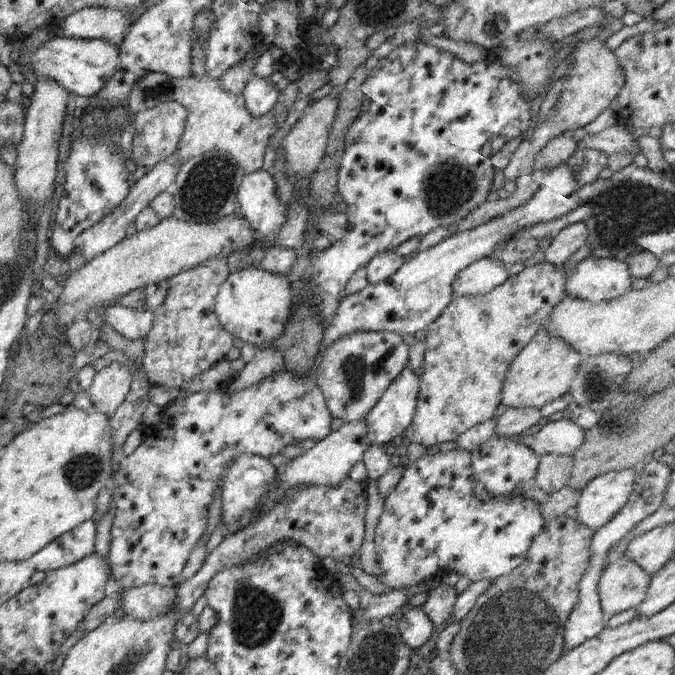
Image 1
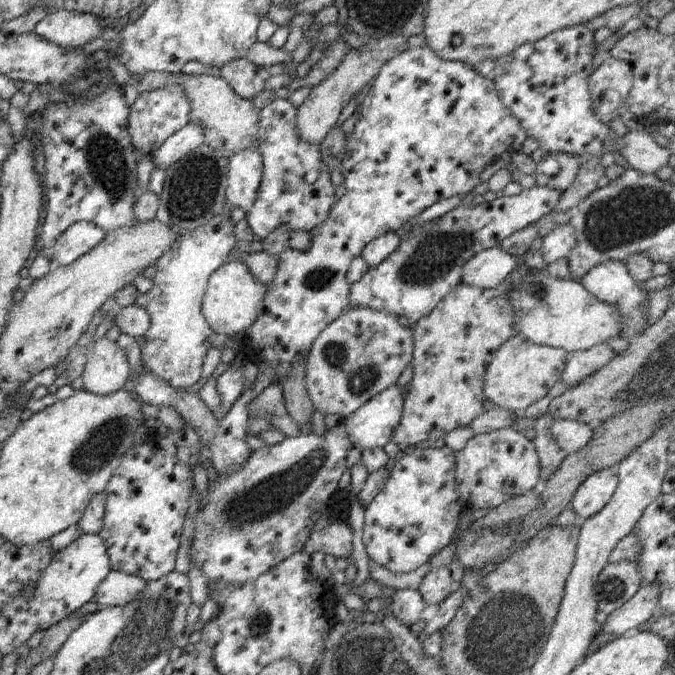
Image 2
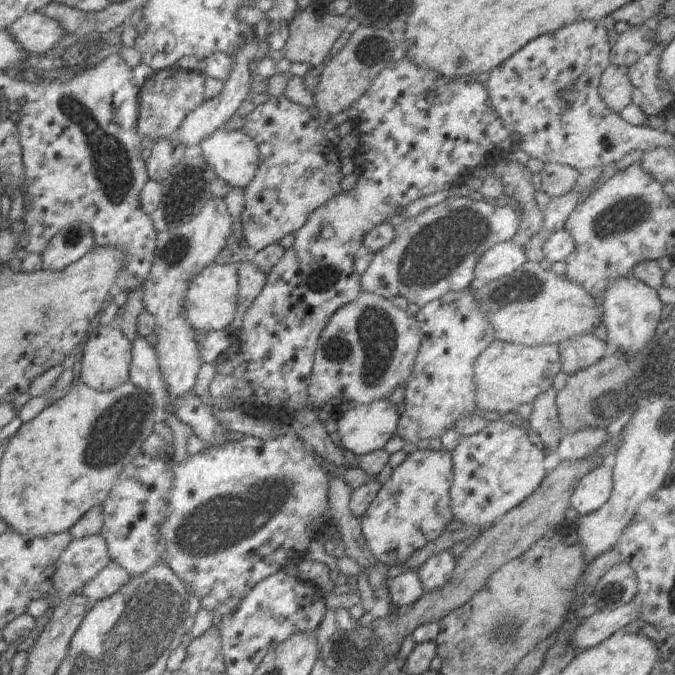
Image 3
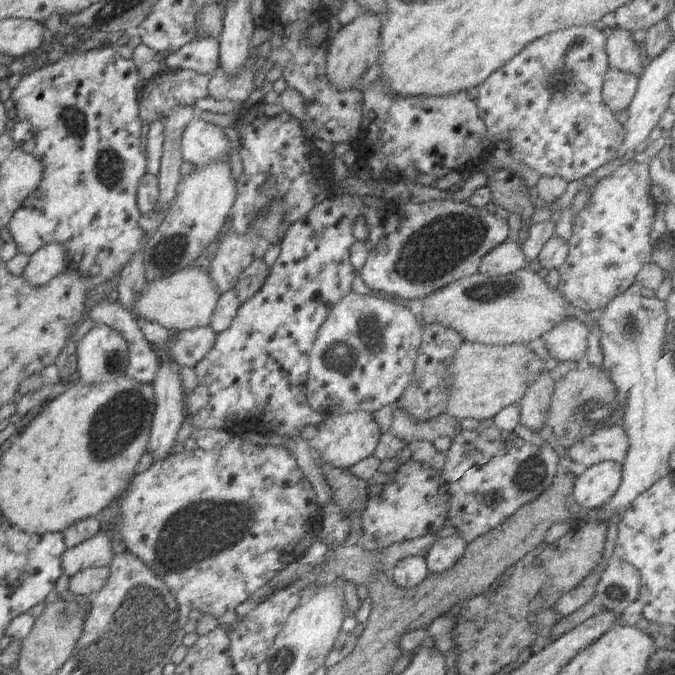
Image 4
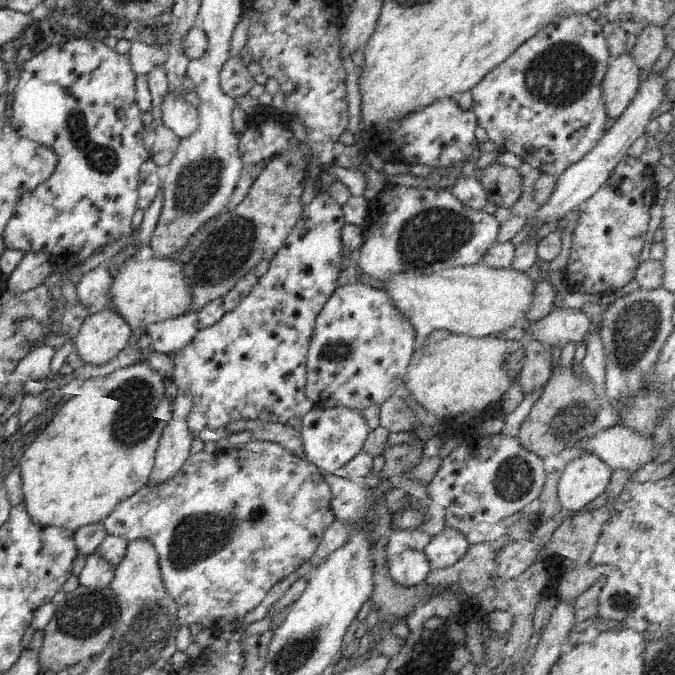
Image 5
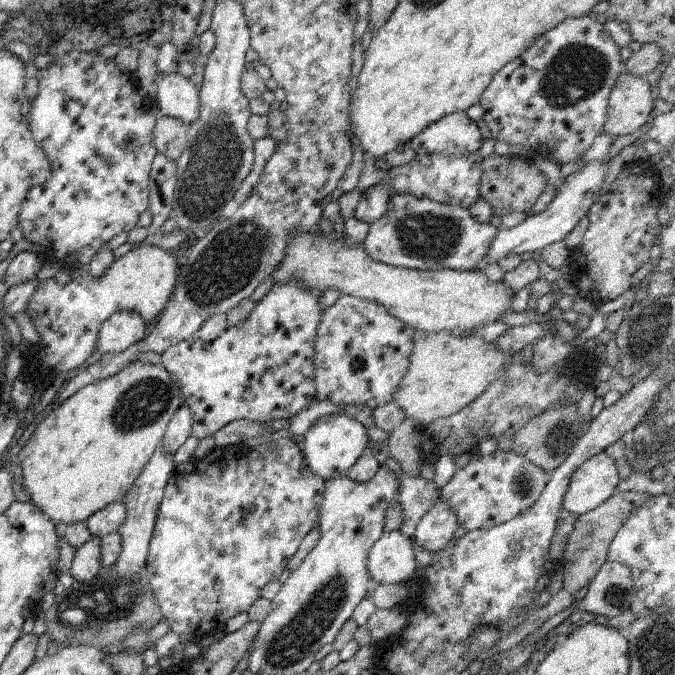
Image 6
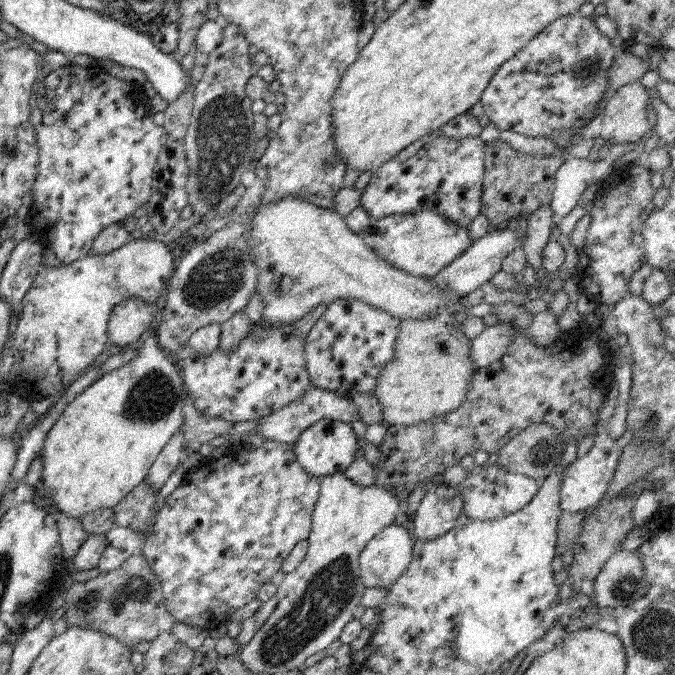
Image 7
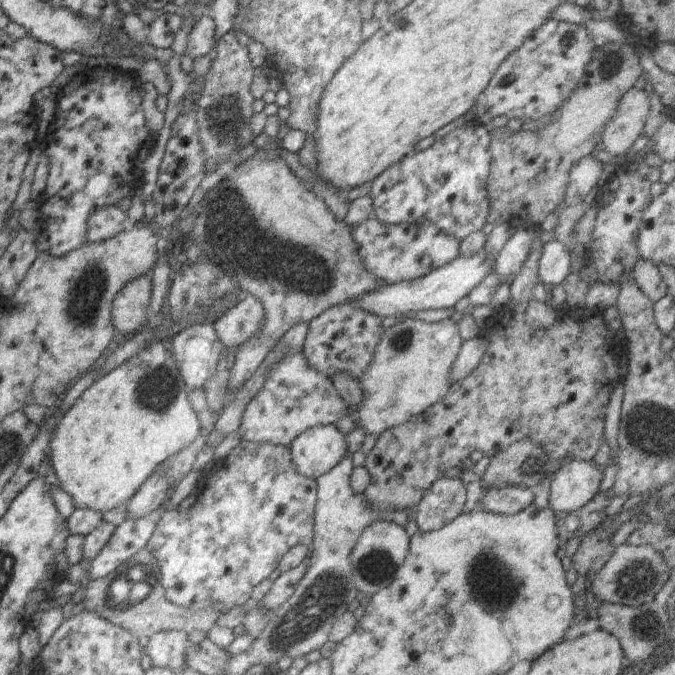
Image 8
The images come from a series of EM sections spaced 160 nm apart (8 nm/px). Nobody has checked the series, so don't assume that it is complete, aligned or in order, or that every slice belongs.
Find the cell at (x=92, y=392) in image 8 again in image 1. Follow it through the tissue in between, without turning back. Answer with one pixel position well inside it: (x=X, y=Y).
(x=47, y=482)

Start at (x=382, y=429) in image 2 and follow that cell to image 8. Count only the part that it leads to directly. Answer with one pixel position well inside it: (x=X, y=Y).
(x=315, y=452)

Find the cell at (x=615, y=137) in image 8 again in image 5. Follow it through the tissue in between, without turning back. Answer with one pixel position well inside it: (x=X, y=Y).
(x=622, y=82)

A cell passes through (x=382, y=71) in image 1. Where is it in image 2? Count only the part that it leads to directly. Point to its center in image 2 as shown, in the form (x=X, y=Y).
(x=427, y=129)

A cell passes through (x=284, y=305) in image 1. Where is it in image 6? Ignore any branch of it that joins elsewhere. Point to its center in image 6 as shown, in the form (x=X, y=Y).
(x=68, y=318)

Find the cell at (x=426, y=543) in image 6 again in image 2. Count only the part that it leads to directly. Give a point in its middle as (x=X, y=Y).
(x=438, y=584)

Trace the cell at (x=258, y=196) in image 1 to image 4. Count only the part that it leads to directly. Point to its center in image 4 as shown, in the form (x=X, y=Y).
(x=202, y=142)

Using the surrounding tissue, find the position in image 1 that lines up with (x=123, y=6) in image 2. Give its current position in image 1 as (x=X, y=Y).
(x=130, y=10)

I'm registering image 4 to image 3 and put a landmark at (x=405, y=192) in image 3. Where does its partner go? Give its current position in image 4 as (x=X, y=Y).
(x=399, y=195)

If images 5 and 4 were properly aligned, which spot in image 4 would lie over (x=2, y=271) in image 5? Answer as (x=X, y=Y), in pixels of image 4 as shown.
(x=4, y=277)

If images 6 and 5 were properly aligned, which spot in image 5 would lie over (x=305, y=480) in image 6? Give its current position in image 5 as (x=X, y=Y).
(x=313, y=483)

